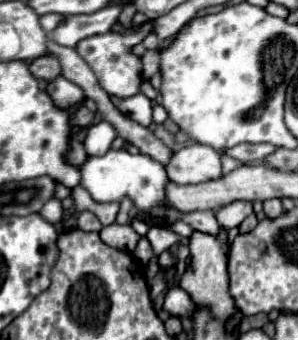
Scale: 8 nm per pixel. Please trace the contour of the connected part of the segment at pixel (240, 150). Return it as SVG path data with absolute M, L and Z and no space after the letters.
M240 143L240 145L234 145L224 151L226 151L226 155L230 155L242 163L252 163L252 161L264 159L266 155L276 151L276 147L268 145L268 143Z

